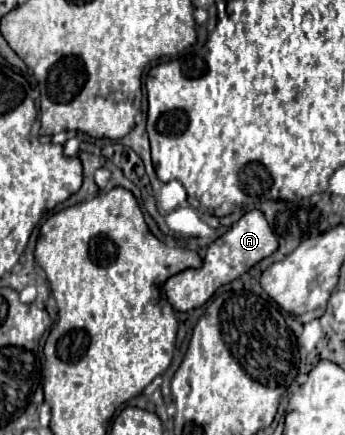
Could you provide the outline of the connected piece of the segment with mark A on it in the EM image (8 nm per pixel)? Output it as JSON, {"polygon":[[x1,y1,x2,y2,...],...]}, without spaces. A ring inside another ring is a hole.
{"polygon":[[251,210,247,212,239,222,235,222,223,236,219,236,207,250,207,256,203,260,203,266,199,270,183,270,175,276,171,276,165,282,165,292,171,302,171,306,179,312,187,312,193,308,203,306,219,286,229,284,237,280,241,274,245,274,251,266,267,258,277,250,277,238,267,224,265,216,261,210]]}

